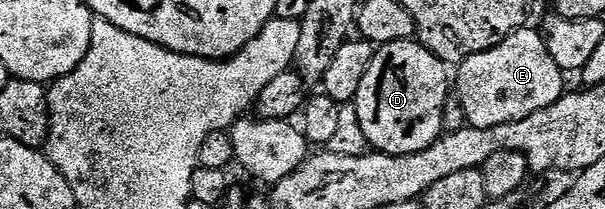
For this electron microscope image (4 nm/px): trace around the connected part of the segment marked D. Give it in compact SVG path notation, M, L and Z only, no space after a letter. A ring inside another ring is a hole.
M410 41L386 43L376 48L376 55L389 55L389 59L381 59L381 67L377 67L377 75L373 75L373 83L377 83L373 103L369 103L369 107L373 107L373 119L359 119L368 146L374 152L415 155L426 151L443 134L443 109L451 96L451 75L445 72L448 71L446 64L433 55L429 63L425 63L425 59L421 59L421 46L420 42Z

